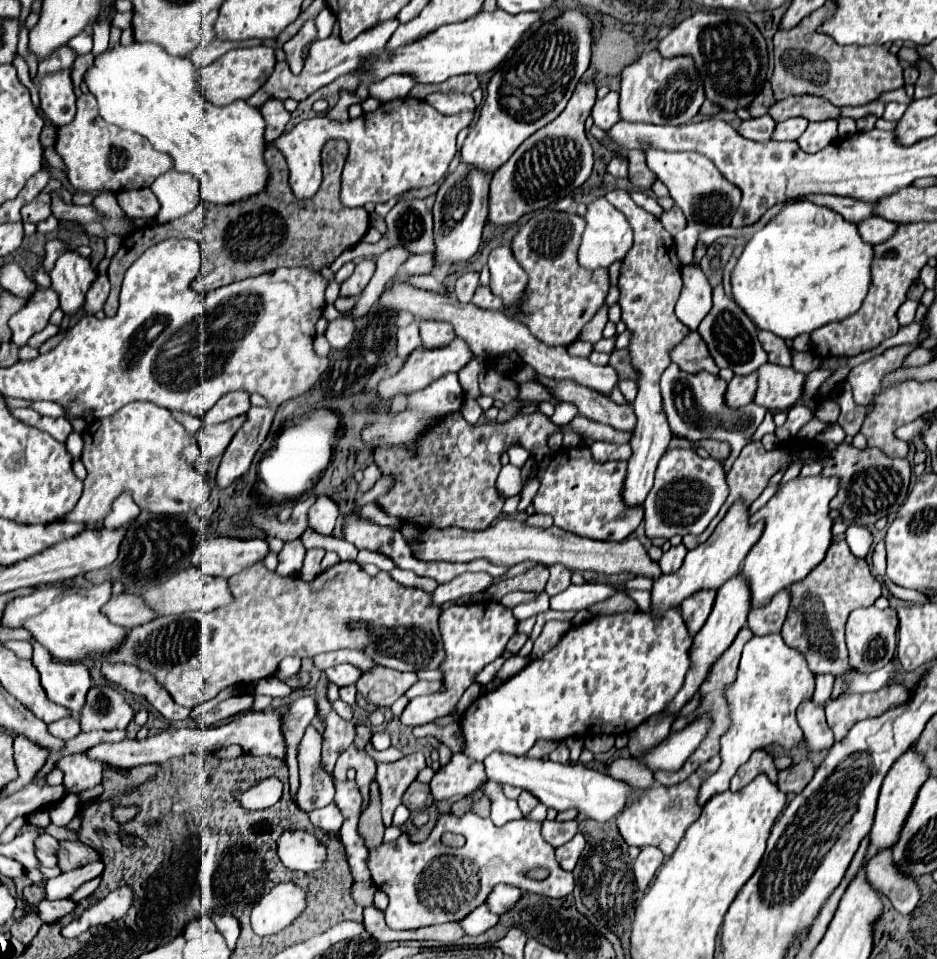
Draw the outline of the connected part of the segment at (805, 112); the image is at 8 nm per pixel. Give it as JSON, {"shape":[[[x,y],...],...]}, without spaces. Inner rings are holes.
{"shape":[[[790,95],[786,99],[776,101],[776,105],[770,109],[770,115],[780,123],[790,117],[806,117],[808,121],[818,121],[818,119],[838,119],[838,107],[834,107],[828,99],[820,95]]]}

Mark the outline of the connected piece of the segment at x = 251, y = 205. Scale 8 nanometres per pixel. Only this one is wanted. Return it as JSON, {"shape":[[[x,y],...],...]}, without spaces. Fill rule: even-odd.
{"shape":[[[342,139],[328,141],[324,145],[322,153],[324,153],[324,161],[322,161],[324,179],[322,179],[322,185],[320,185],[318,193],[314,197],[310,197],[310,199],[296,199],[294,197],[294,193],[292,193],[292,189],[288,185],[288,167],[286,167],[284,157],[278,153],[276,147],[266,147],[264,159],[266,159],[266,165],[268,165],[268,171],[270,171],[270,179],[268,179],[266,189],[260,191],[260,195],[256,193],[256,195],[252,195],[252,197],[248,197],[244,201],[236,201],[232,205],[200,203],[200,207],[196,207],[190,213],[192,215],[186,215],[186,219],[180,217],[179,219],[170,221],[170,223],[164,223],[164,225],[150,225],[150,227],[140,227],[140,229],[130,231],[122,239],[122,247],[112,257],[110,267],[108,267],[108,279],[112,283],[112,291],[110,291],[110,297],[108,297],[106,305],[104,305],[104,313],[108,317],[112,317],[116,313],[120,285],[122,285],[122,277],[124,277],[126,269],[144,253],[146,247],[150,247],[150,245],[168,238],[196,239],[200,243],[202,273],[192,281],[192,289],[198,291],[198,293],[206,293],[206,291],[218,289],[222,285],[228,285],[228,283],[234,283],[234,281],[240,281],[240,279],[246,279],[246,277],[268,273],[268,271],[274,271],[278,267],[308,267],[308,269],[318,271],[318,273],[322,271],[322,267],[330,267],[344,249],[354,247],[366,235],[366,231],[370,229],[370,215],[366,213],[364,207],[354,207],[354,209],[344,207],[342,201],[340,201],[340,197],[338,197],[338,191],[340,191],[340,173],[342,173],[344,161],[346,161],[348,143],[342,141]],[[228,215],[236,215],[236,225],[230,223],[232,219]]]}

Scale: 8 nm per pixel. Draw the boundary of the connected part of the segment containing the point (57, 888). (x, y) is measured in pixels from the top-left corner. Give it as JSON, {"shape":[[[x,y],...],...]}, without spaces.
{"shape":[[[96,861],[96,863],[88,863],[84,867],[60,873],[54,879],[48,879],[44,883],[46,887],[46,899],[66,899],[70,897],[84,881],[94,879],[96,875],[100,875],[104,871],[104,863]]]}

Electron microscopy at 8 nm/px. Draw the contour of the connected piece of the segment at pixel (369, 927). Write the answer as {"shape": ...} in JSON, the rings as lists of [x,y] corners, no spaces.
{"shape":[[[370,905],[370,907],[364,909],[364,925],[366,925],[366,931],[374,939],[384,941],[384,943],[420,939],[420,929],[416,929],[416,931],[394,931],[394,929],[390,929],[386,925],[386,921],[384,921],[384,913],[380,909],[376,909],[374,905]]]}

